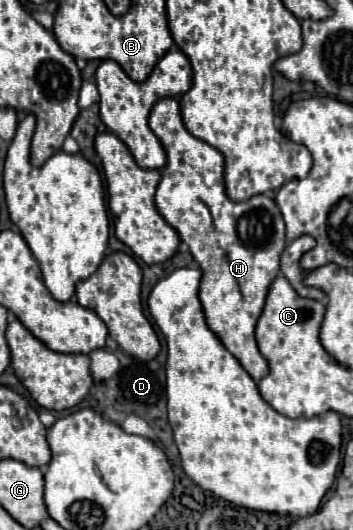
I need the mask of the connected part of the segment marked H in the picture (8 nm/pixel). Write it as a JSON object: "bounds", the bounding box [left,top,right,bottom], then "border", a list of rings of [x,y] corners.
{"bounds":[149,98,285,380],"border":[[[163,98],[153,106],[151,116],[149,116],[149,126],[155,132],[155,136],[161,140],[167,152],[167,166],[161,170],[163,178],[155,194],[157,210],[179,232],[181,240],[189,246],[193,258],[201,266],[203,278],[201,278],[201,288],[199,288],[199,300],[203,304],[207,324],[221,338],[225,348],[241,362],[241,366],[249,372],[249,376],[253,380],[261,380],[269,372],[269,364],[257,348],[255,324],[265,306],[265,280],[267,280],[267,292],[269,292],[271,282],[279,274],[279,258],[285,248],[283,216],[275,200],[265,194],[253,196],[251,200],[245,200],[245,202],[233,202],[227,196],[225,182],[223,182],[223,172],[225,172],[223,154],[217,148],[209,146],[207,142],[187,132],[181,118],[179,102],[175,98]]]}

